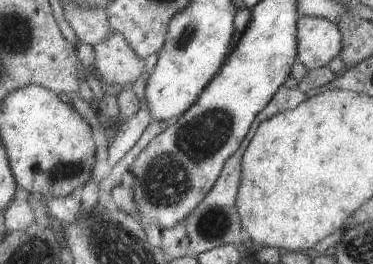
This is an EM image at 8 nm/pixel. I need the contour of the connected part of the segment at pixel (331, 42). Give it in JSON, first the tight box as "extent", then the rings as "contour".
{"extent":[298,16,344,69],"contour":[[[300,16],[298,58],[309,69],[324,68],[342,54],[344,37],[337,22],[322,17]]]}

